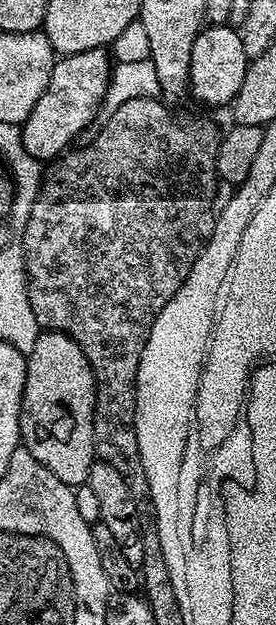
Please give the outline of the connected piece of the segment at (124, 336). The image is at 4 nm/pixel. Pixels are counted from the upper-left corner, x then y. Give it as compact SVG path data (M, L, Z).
M146 98L146 99L136 99L129 100L126 104L122 104L117 111L112 114L107 115L106 123L96 135L93 136L92 142L85 144L81 150L76 150L77 148L72 148L67 151L55 163L56 166L52 171L50 169L47 171L46 177L43 179L40 188L40 194L37 196L36 203L33 206L33 211L30 212L29 220L22 226L22 232L24 232L24 251L22 251L22 257L24 260L24 269L28 271L28 299L30 300L30 308L34 312L34 316L38 320L41 331L45 330L57 330L63 334L69 334L69 336L74 339L78 344L78 348L82 348L82 352L86 352L86 360L90 360L90 368L94 372L96 377L96 407L94 408L94 436L96 437L96 457L101 462L110 464L112 468L118 468L118 472L122 476L122 480L126 480L126 488L130 488L130 492L136 498L136 503L138 504L138 512L140 513L142 519L142 529L140 535L144 542L152 542L152 538L158 538L158 528L156 527L156 517L153 514L152 508L152 493L150 492L150 484L146 480L146 468L142 468L142 456L138 452L138 436L136 435L136 381L138 380L138 364L142 360L142 348L146 348L146 340L150 336L150 328L154 324L154 320L158 316L158 312L162 312L162 308L166 308L166 304L174 296L174 292L178 292L178 288L182 288L182 284L186 280L186 276L190 272L190 268L196 263L197 256L204 251L205 244L210 240L210 236L214 232L216 227L216 216L218 213L216 202L216 186L218 187L218 179L216 176L216 157L218 156L218 148L220 147L220 139L222 137L221 131L215 130L208 122L188 122L184 123L174 111L168 106L167 101L161 100L160 98Z

